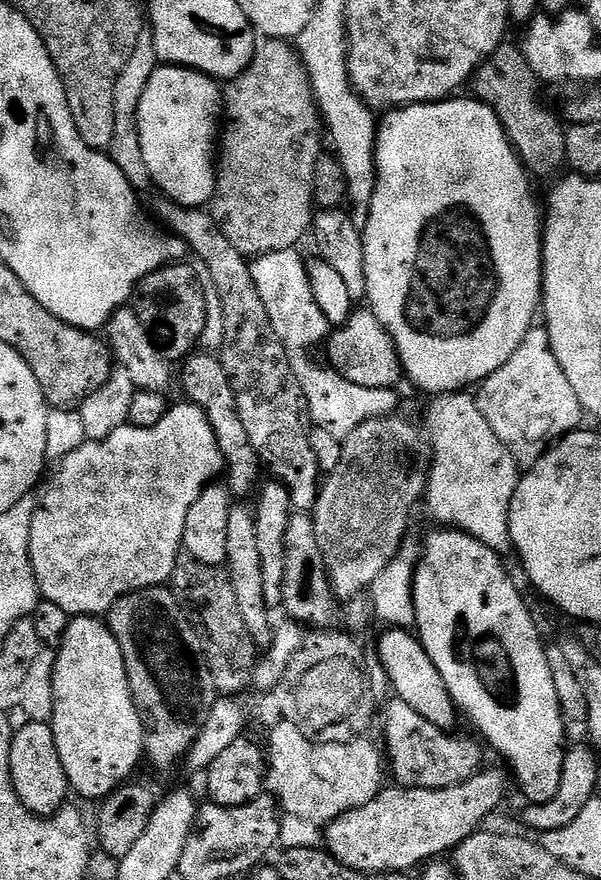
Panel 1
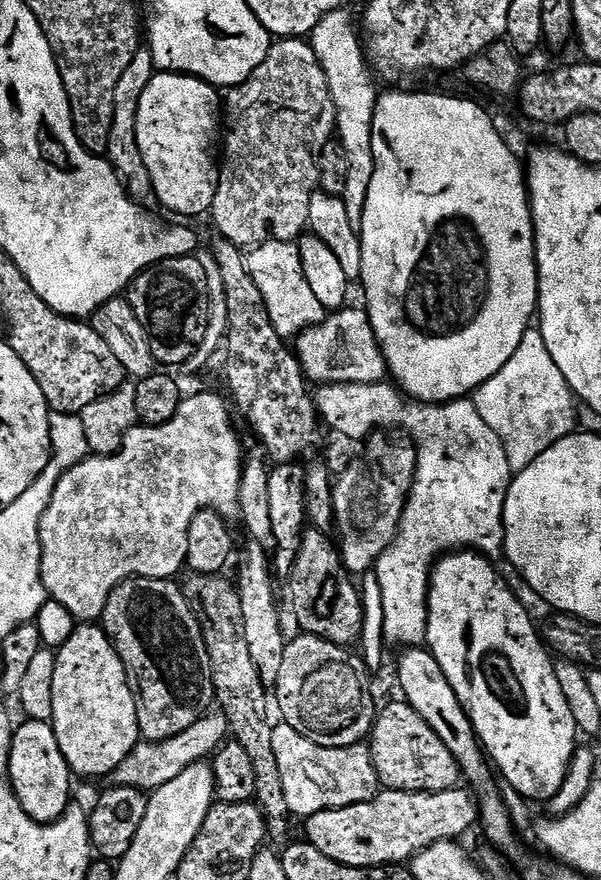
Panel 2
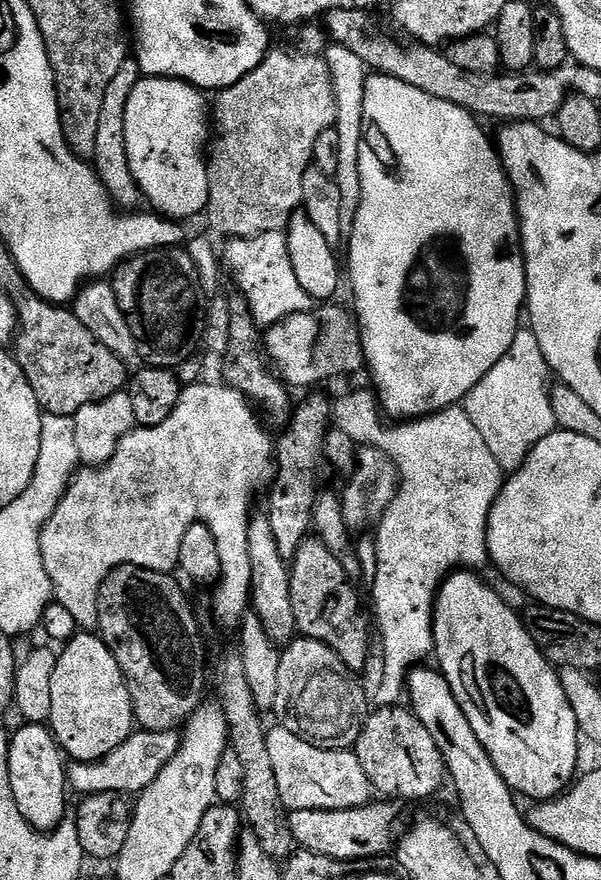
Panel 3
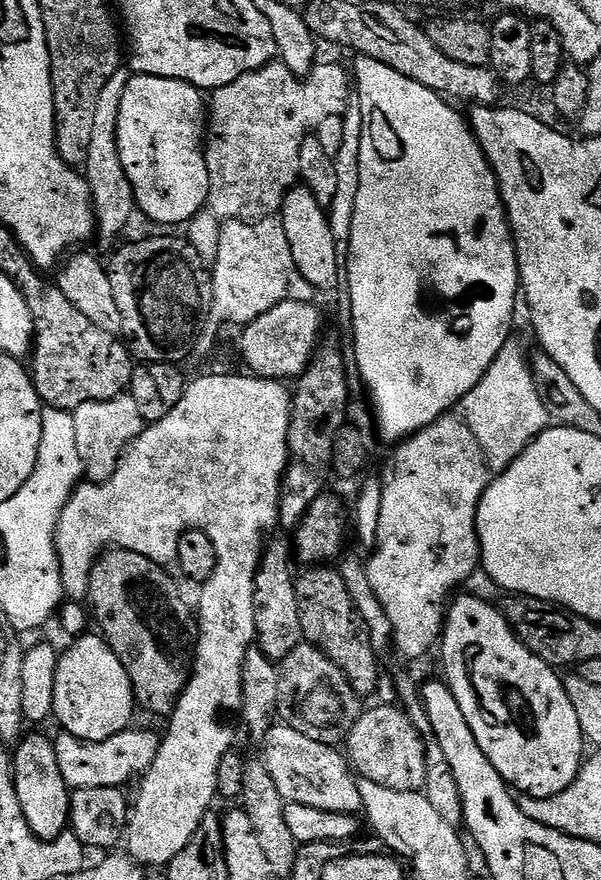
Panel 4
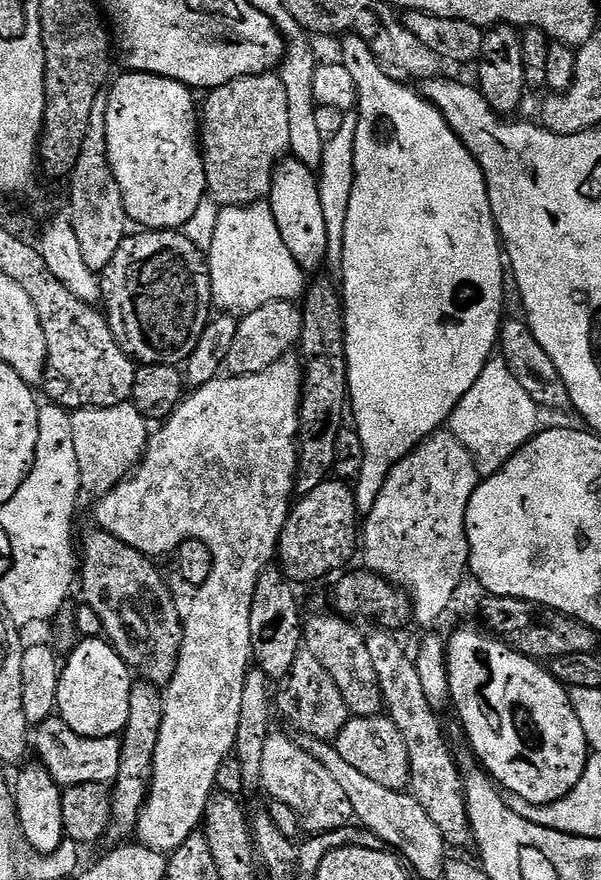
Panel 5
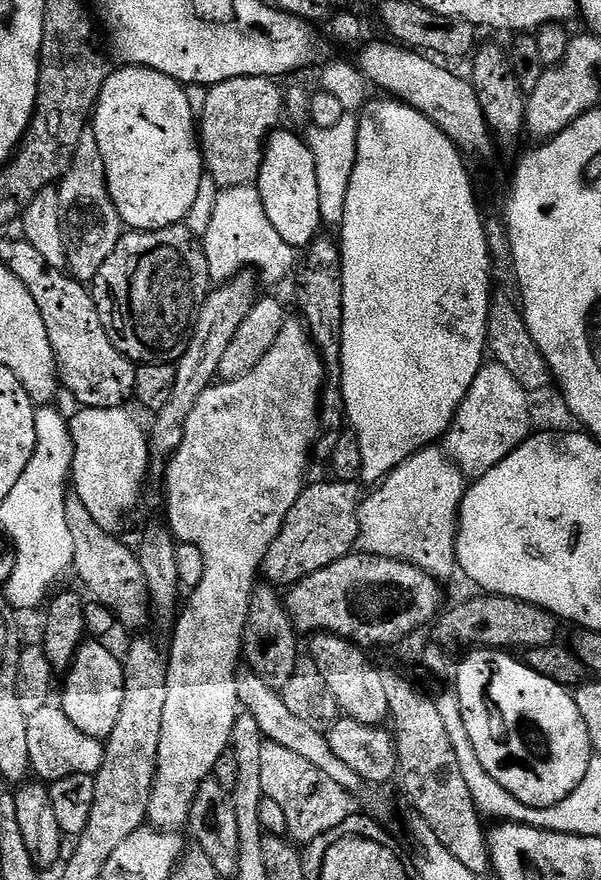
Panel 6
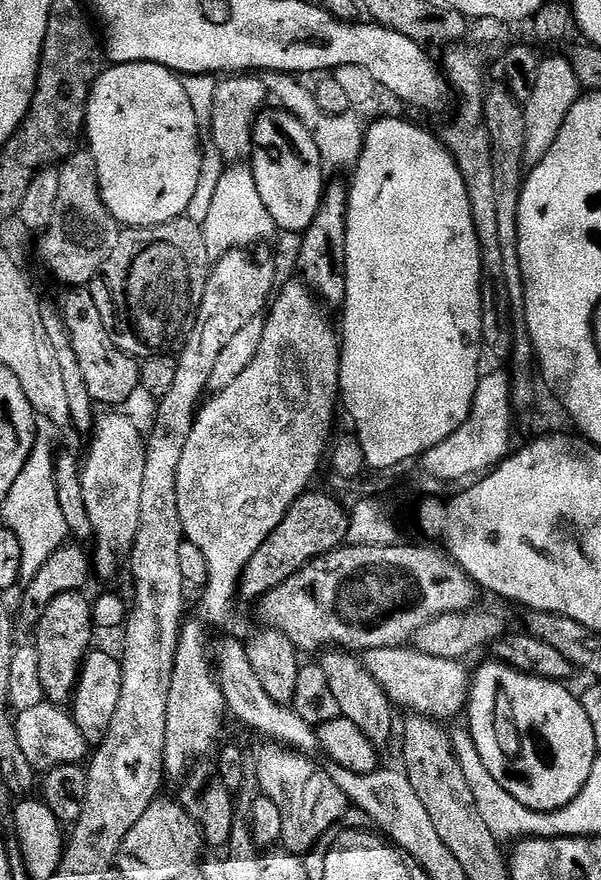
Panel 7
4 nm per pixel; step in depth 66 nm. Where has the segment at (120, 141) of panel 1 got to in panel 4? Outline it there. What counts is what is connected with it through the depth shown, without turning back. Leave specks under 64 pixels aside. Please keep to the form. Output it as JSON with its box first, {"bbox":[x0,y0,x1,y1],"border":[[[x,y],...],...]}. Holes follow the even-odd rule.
{"bbox":[82,70,137,240],"border":[[[121,70],[116,72],[102,86],[102,94],[98,94],[98,106],[94,106],[94,126],[90,129],[89,150],[82,165],[82,175],[88,182],[92,195],[92,214],[98,236],[104,240],[112,240],[128,224],[132,212],[137,211],[136,195],[130,186],[130,178],[126,178],[126,170],[122,170],[122,158],[118,154],[116,138],[116,122],[118,106],[128,84],[129,73]]]}

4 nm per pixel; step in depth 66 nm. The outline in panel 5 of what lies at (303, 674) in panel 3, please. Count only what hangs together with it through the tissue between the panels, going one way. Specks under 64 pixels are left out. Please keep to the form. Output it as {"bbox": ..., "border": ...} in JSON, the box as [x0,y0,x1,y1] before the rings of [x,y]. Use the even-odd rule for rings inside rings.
{"bbox":[274,650,350,742],"border":[[[307,650],[297,652],[290,670],[284,679],[279,681],[274,692],[274,708],[277,713],[280,711],[298,731],[305,732],[305,737],[325,742],[335,741],[342,726],[346,726],[346,722],[350,719],[346,698],[342,698],[338,682],[330,678],[330,670],[326,670],[326,666],[322,666],[322,662]]]}

